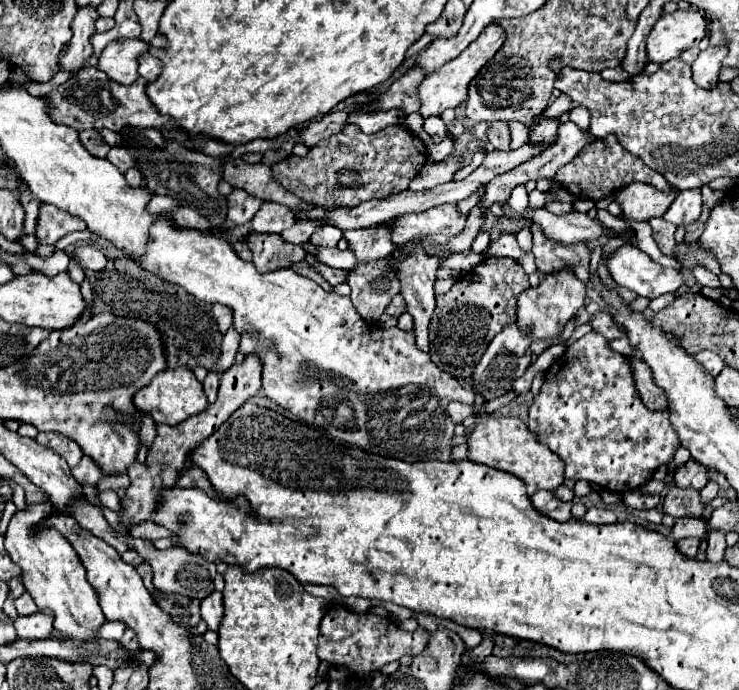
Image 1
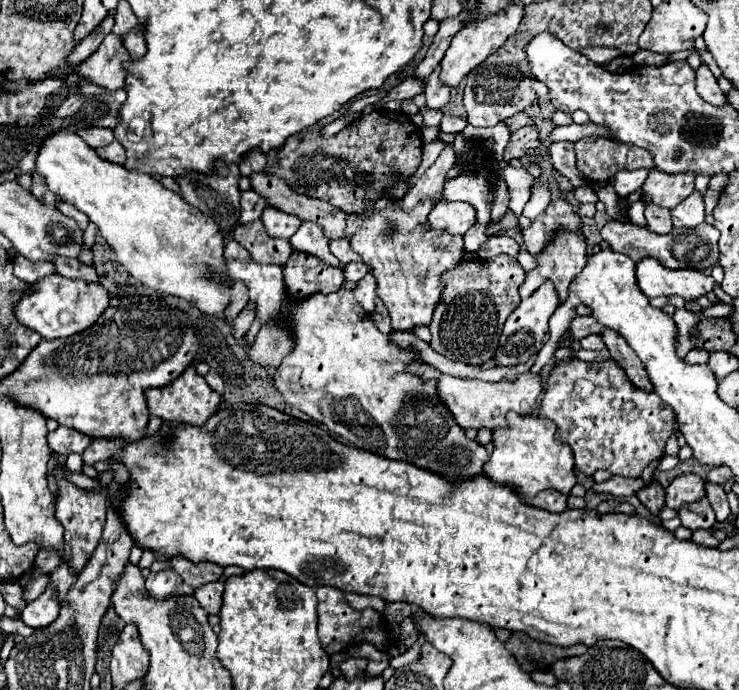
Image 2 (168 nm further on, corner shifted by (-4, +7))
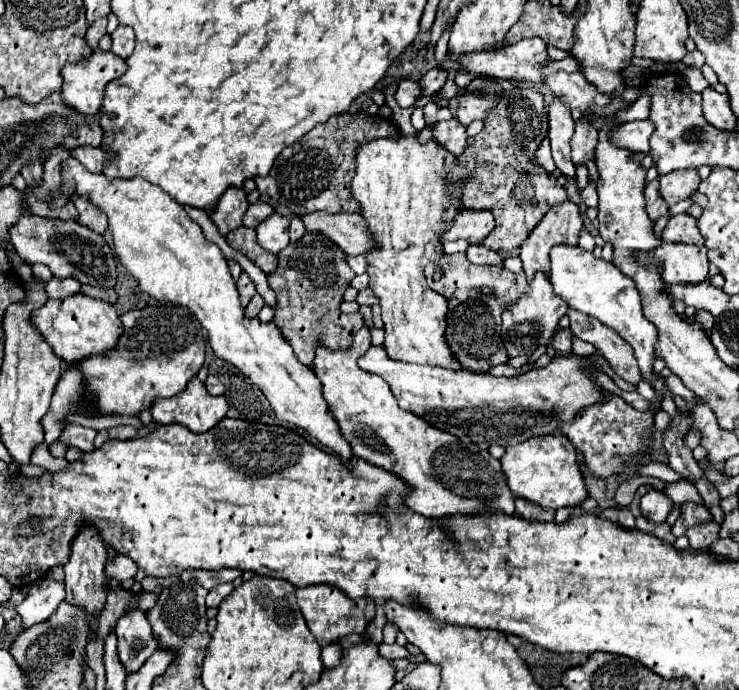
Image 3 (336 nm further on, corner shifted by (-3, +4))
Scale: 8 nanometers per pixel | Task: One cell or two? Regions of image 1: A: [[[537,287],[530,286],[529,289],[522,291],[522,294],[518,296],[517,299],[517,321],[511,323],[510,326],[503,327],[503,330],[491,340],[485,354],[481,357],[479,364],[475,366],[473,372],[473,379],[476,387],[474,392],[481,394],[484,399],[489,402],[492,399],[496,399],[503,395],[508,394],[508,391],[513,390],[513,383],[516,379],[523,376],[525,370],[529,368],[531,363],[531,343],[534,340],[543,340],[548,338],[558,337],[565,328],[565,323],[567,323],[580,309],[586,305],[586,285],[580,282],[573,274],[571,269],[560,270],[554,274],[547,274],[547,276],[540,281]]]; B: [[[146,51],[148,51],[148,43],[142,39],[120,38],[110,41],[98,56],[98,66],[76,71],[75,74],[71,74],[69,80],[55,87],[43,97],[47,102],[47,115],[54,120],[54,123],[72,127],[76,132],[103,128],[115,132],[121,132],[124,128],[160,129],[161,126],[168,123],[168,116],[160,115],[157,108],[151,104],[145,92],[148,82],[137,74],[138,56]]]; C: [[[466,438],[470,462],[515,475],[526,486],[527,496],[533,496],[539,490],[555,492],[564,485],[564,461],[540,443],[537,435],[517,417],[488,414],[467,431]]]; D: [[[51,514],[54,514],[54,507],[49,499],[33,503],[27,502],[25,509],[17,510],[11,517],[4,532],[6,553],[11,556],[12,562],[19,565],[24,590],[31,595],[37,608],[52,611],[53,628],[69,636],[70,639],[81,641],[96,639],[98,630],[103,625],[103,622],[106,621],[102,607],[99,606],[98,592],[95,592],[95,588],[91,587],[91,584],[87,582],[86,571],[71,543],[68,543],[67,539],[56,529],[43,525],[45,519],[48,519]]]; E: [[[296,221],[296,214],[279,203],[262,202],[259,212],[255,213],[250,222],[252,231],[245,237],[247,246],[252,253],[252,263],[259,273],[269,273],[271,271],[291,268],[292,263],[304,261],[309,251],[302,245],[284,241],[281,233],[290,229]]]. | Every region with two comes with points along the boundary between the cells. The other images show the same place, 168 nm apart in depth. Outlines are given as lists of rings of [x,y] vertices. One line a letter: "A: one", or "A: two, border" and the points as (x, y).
A: two, border (516, 321), (517, 325), (534, 339)
B: two, border (98, 66), (114, 82), (121, 84), (129, 85), (139, 75)
C: one
D: one
E: two, border (252, 230), (266, 232), (280, 235)

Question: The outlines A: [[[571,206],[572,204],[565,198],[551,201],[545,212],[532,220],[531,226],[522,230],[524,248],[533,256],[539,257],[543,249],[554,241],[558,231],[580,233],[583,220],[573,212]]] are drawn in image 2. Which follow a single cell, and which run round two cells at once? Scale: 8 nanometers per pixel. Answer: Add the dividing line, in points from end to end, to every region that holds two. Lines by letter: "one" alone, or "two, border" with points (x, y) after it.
A: one

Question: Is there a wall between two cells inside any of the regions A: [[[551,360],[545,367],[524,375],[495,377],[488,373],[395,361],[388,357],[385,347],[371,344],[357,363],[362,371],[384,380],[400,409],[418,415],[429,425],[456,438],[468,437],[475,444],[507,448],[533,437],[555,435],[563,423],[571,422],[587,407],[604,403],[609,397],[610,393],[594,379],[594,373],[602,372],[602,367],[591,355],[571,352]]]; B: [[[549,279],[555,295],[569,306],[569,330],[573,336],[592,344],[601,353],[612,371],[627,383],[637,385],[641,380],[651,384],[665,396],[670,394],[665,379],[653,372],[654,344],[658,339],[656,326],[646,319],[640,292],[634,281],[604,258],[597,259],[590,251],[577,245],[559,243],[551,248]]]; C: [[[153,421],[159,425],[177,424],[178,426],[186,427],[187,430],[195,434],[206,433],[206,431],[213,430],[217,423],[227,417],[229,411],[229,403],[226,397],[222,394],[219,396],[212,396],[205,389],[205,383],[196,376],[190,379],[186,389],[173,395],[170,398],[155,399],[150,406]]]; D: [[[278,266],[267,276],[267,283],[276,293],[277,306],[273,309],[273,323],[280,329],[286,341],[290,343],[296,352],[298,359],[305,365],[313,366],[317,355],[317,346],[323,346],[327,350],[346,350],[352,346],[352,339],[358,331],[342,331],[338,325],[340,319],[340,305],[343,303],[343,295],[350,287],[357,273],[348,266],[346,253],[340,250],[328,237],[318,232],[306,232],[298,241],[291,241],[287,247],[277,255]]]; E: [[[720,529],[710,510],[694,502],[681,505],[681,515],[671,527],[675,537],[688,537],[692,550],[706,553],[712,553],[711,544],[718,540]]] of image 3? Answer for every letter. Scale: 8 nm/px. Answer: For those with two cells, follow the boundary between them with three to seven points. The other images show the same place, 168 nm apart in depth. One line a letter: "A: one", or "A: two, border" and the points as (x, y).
A: one
B: two, border (569, 308), (589, 314), (615, 330), (631, 346), (640, 373), (644, 378)
C: one
D: one
E: two, border (712, 520), (692, 526), (685, 534)

